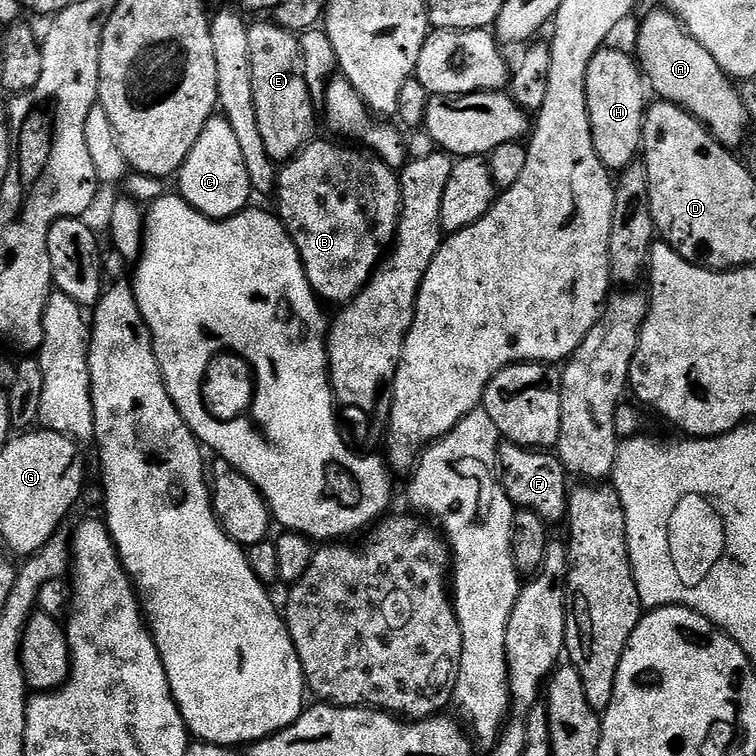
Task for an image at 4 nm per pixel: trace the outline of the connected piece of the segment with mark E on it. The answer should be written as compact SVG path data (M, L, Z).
M274 22L268 24L249 23L248 33L250 34L250 82L254 82L254 110L258 110L258 130L262 134L262 142L266 145L266 154L270 154L270 158L277 162L287 162L292 157L304 149L304 145L313 139L312 131L316 128L316 110L318 114L317 105L314 103L311 92L307 88L306 78L304 77L303 56L300 49L300 37L295 32L287 32L282 30Z

